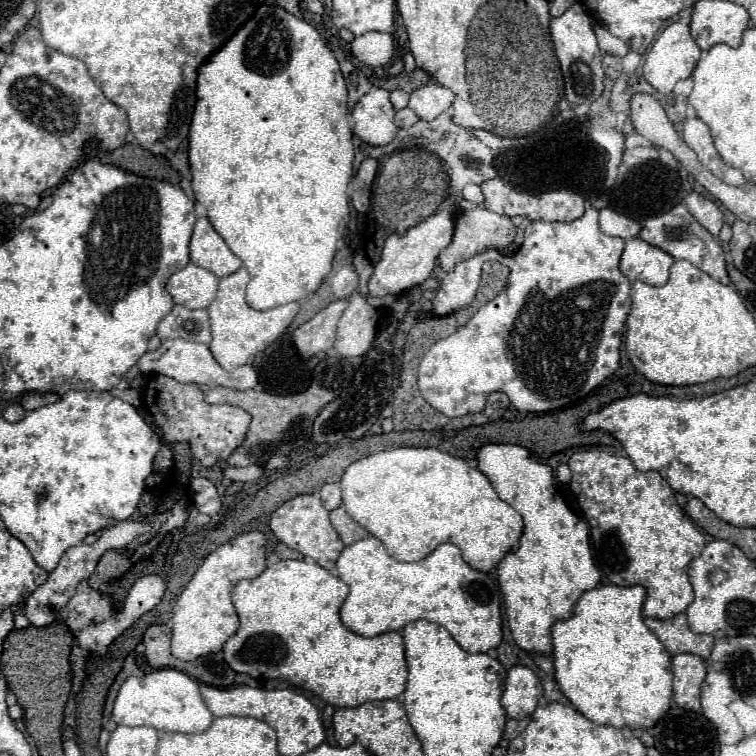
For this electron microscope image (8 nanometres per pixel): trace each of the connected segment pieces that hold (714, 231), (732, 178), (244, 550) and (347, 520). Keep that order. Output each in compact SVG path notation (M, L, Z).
M690 192L686 198L684 198L684 204L688 206L690 214L712 234L712 236L718 236L720 234L720 228L724 224L724 216L722 216L722 210L718 208L718 204L712 200L712 198L706 198L704 194L700 192Z
M700 118L684 120L682 136L684 136L684 142L696 152L698 160L714 176L718 176L722 182L726 182L730 186L744 186L746 184L746 178L742 176L740 170L734 170L734 168L730 168L728 164L722 162L722 158L718 156L718 152L714 148L714 142L712 142L712 136L710 136L710 128Z
M260 532L240 534L238 538L210 552L196 570L184 592L180 594L174 616L170 619L171 653L180 660L196 660L198 656L220 652L224 642L238 630L238 614L232 606L230 592L242 578L256 578L266 568L264 536Z
M338 506L330 512L330 522L344 544L352 544L352 542L358 542L362 538L368 538L368 532L346 514L344 506Z

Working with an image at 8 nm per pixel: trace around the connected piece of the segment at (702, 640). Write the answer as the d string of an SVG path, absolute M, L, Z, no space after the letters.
M676 614L674 618L668 620L656 620L656 618L646 618L646 626L656 634L656 638L666 646L670 654L680 654L680 652L690 652L700 658L708 658L714 646L714 638L708 634L696 634L688 628L686 614Z

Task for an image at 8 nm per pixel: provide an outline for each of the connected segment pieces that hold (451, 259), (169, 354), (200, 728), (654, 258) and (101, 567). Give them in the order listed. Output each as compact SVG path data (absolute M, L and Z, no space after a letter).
M454 194L454 200L456 200L456 208L458 208L458 214L456 214L456 220L454 220L454 236L452 236L452 242L438 256L440 266L444 270L454 270L454 266L458 262L464 262L464 260L480 254L484 250L490 250L490 248L502 250L502 248L506 248L506 246L510 246L514 242L516 226L512 224L512 220L508 216L496 214L496 212L492 212L488 208L472 204L472 202L464 200L458 194Z
M164 340L156 352L146 352L138 360L138 368L146 374L164 374L182 384L198 384L198 386L208 386L208 388L226 386L232 390L250 390L258 386L258 372L252 364L244 364L232 372L226 372L212 356L208 344L198 344L190 340Z
M160 668L160 670L154 670L154 672L144 674L144 676L126 678L122 688L118 690L114 710L112 710L112 718L114 718L116 724L124 724L124 726L152 726L152 728L158 730L158 742L160 742L160 734L164 734L164 732L202 734L212 724L214 716L206 708L206 704L204 704L204 700L200 696L198 680L194 680L192 676L188 676L188 674L180 672L180 670L174 670L174 668Z
M628 238L621 256L620 270L630 282L642 280L650 286L662 286L668 280L672 262L674 258L668 252L640 238Z
M108 550L108 552L100 558L94 574L88 578L88 584L98 590L102 584L110 582L112 578L120 578L124 572L128 572L130 566L132 566L132 562L130 562L128 558L120 556L116 550Z

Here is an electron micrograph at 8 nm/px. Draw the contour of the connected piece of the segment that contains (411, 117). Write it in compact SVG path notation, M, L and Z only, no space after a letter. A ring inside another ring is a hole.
M404 108L404 110L398 110L398 112L396 112L396 126L398 126L398 128L410 128L410 126L416 124L416 122L418 122L418 116L416 116L416 112L410 110L410 108Z

